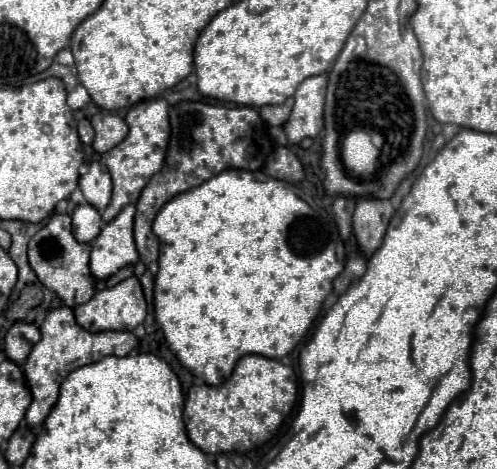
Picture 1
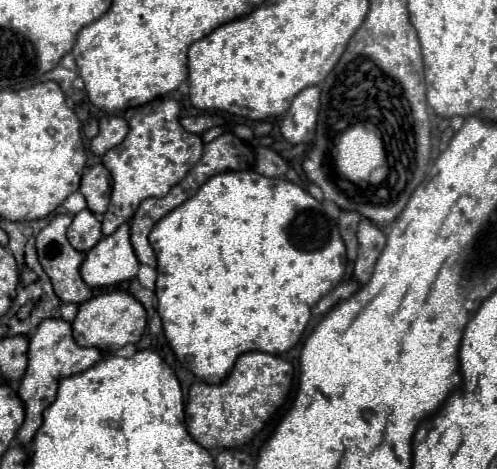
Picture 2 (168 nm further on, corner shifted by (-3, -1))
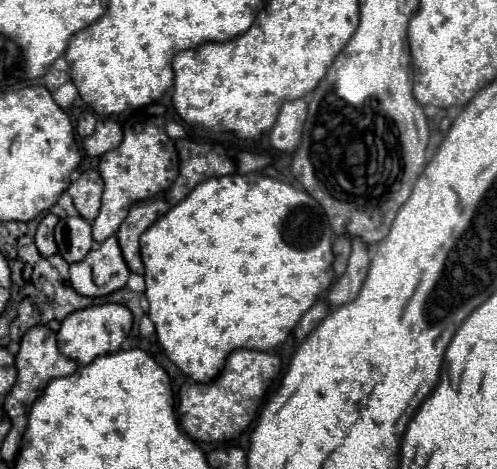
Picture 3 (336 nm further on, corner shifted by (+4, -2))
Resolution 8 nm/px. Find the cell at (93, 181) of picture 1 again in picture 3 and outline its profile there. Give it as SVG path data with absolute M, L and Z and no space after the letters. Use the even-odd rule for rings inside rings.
M91 169L81 173L81 177L75 179L67 191L73 197L75 209L79 211L81 217L85 217L87 221L93 221L99 215L101 193L103 193L103 181L99 171Z

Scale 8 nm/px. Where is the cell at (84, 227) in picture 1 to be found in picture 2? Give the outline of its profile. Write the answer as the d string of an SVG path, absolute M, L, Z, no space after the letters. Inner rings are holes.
M82 210L72 218L72 224L68 228L68 240L74 250L88 252L100 242L100 238L100 220L90 210Z

